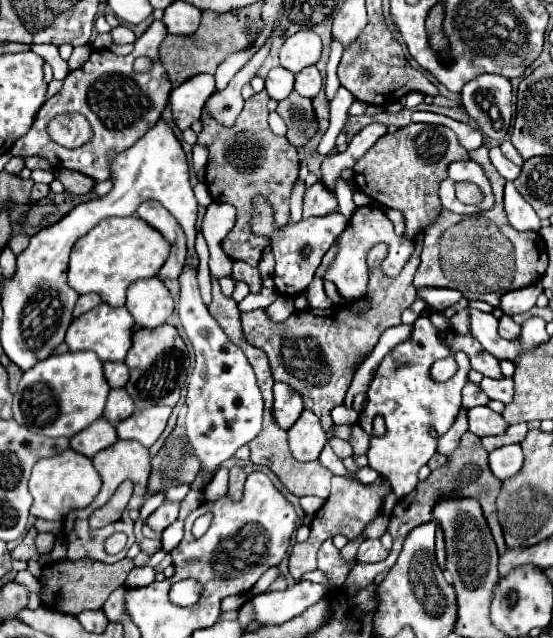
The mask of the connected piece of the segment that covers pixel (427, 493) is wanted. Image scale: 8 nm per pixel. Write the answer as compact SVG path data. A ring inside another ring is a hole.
M465 432L465 434L461 436L461 442L459 442L457 450L455 450L453 456L449 458L449 462L447 462L445 466L433 470L425 482L419 482L417 488L415 488L409 496L401 498L401 500L395 504L395 508L393 508L393 512L391 512L391 524L389 524L389 534L393 536L393 548L391 548L391 554L381 562L383 570L389 570L389 568L395 564L395 560L397 560L397 556L399 556L399 552L401 552L401 544L403 544L405 536L407 536L415 526L433 520L433 508L435 508L437 500L443 498L443 496L447 496L447 498L455 498L455 496L457 496L457 498L475 498L475 500L481 504L481 510L483 510L483 514L485 514L485 518L487 518L487 524L489 524L489 528L491 528L491 534L493 534L493 538L495 538L495 544L497 544L499 552L503 554L503 552L505 552L505 540L503 540L501 526L499 526L499 522L497 522L497 508L495 508L495 498L497 498L499 490L501 490L501 480L497 480L497 478L491 474L489 460L487 460L487 450L481 446L481 440L479 440L475 434Z

